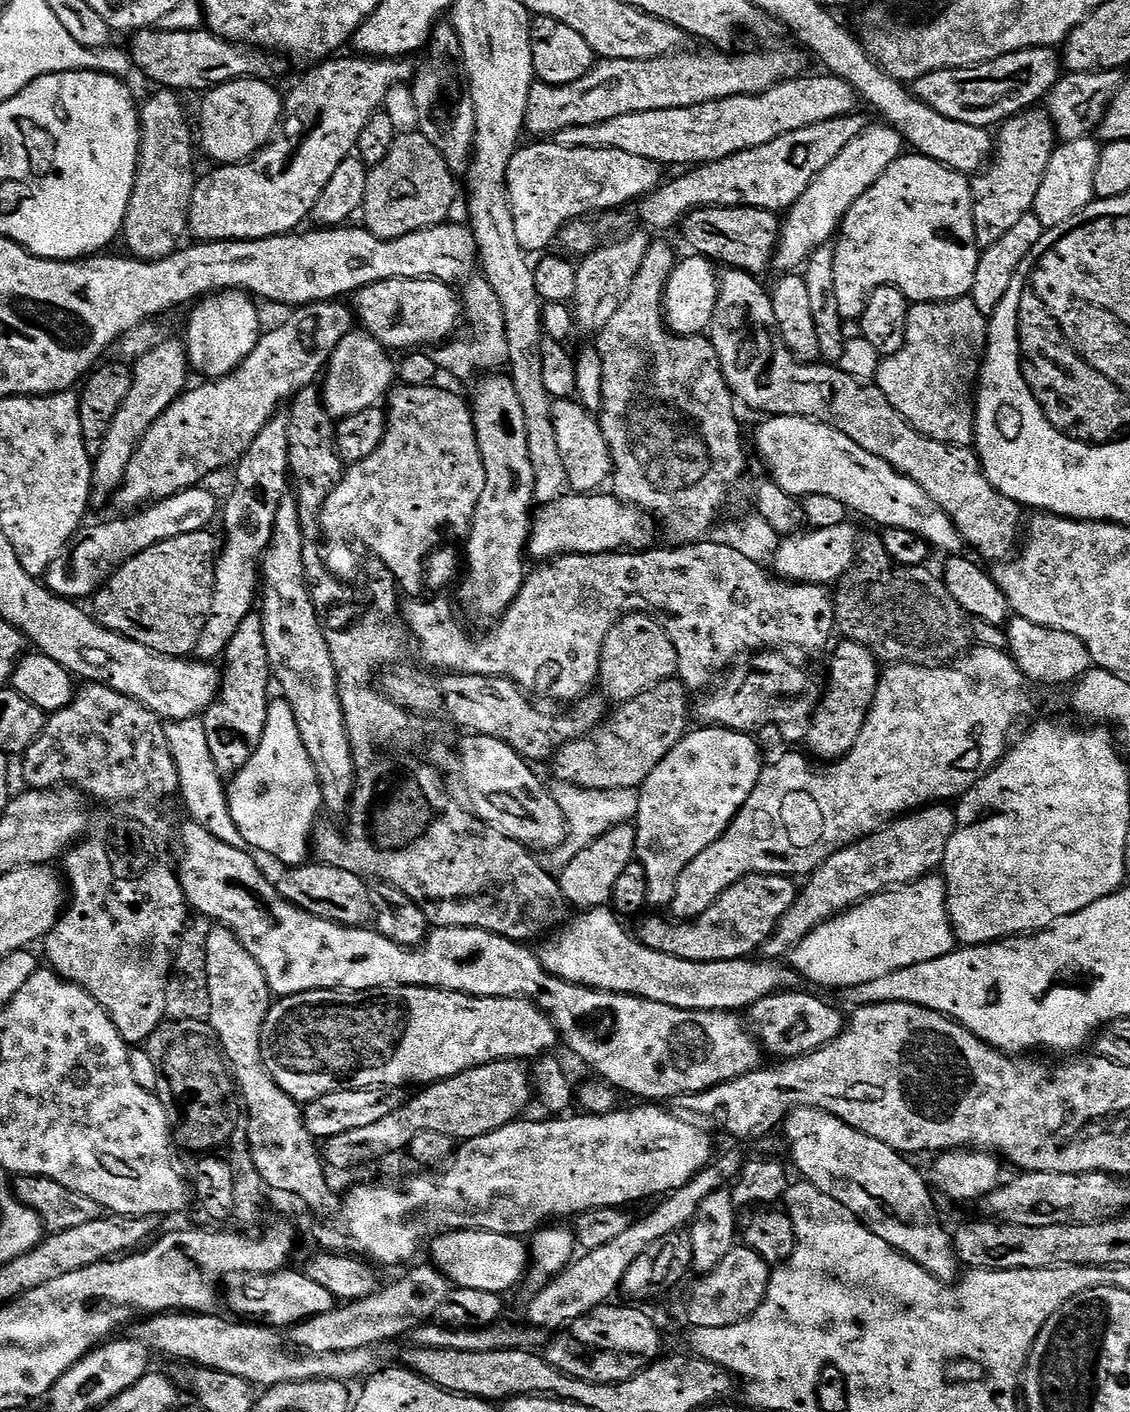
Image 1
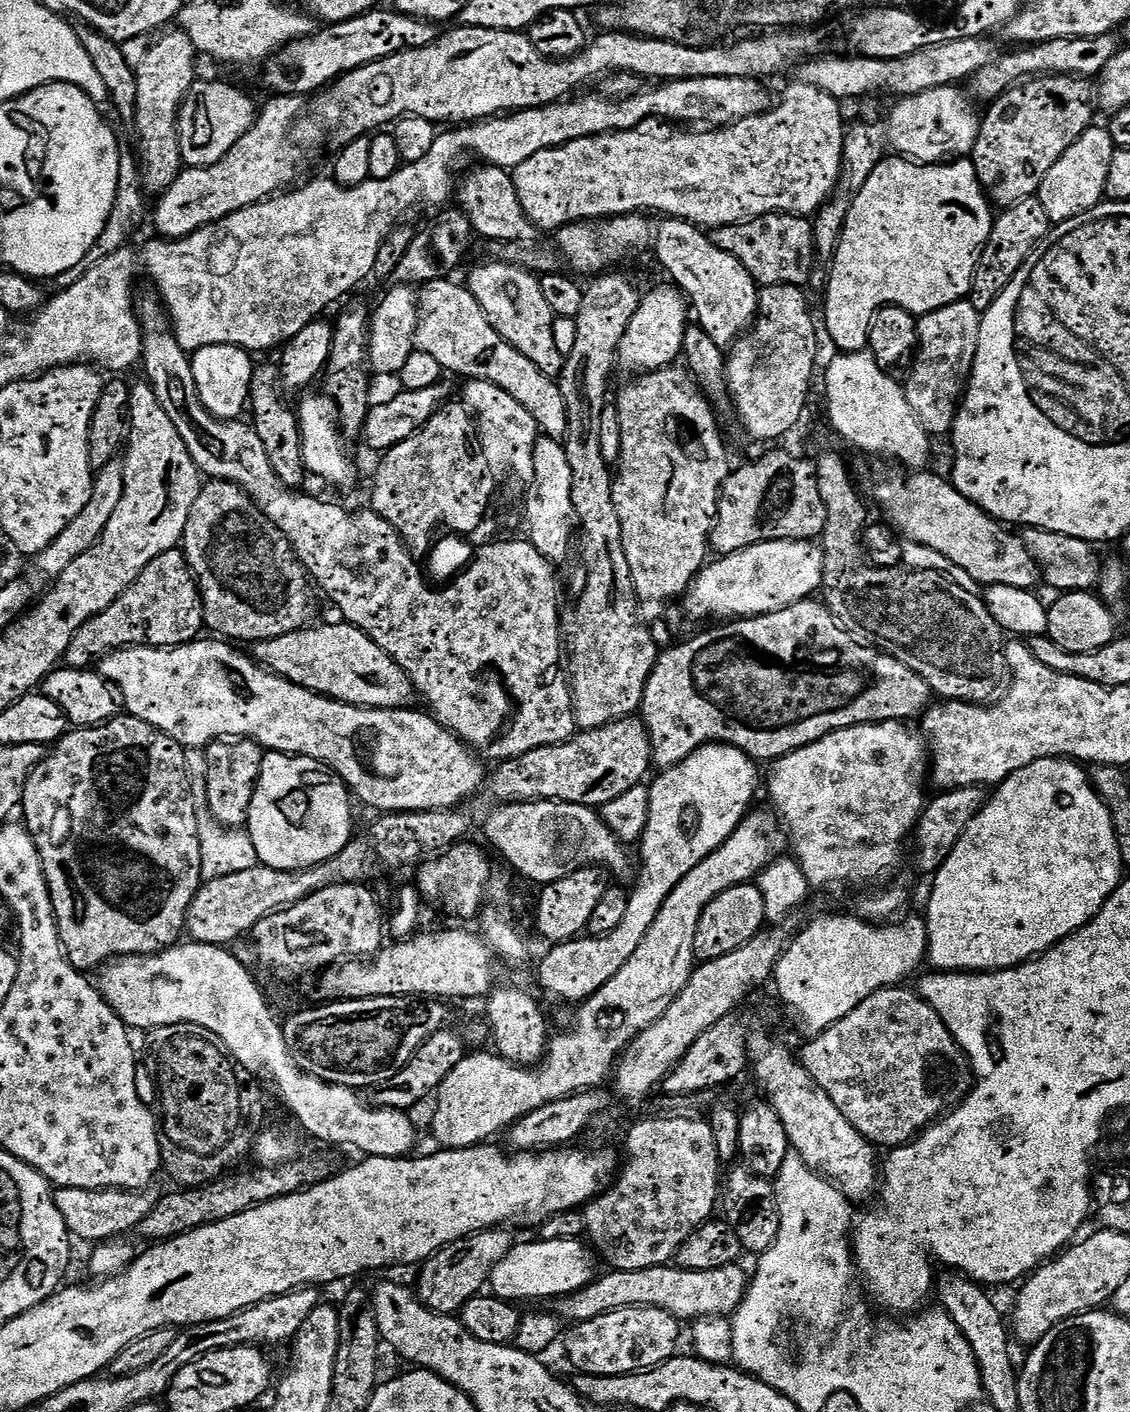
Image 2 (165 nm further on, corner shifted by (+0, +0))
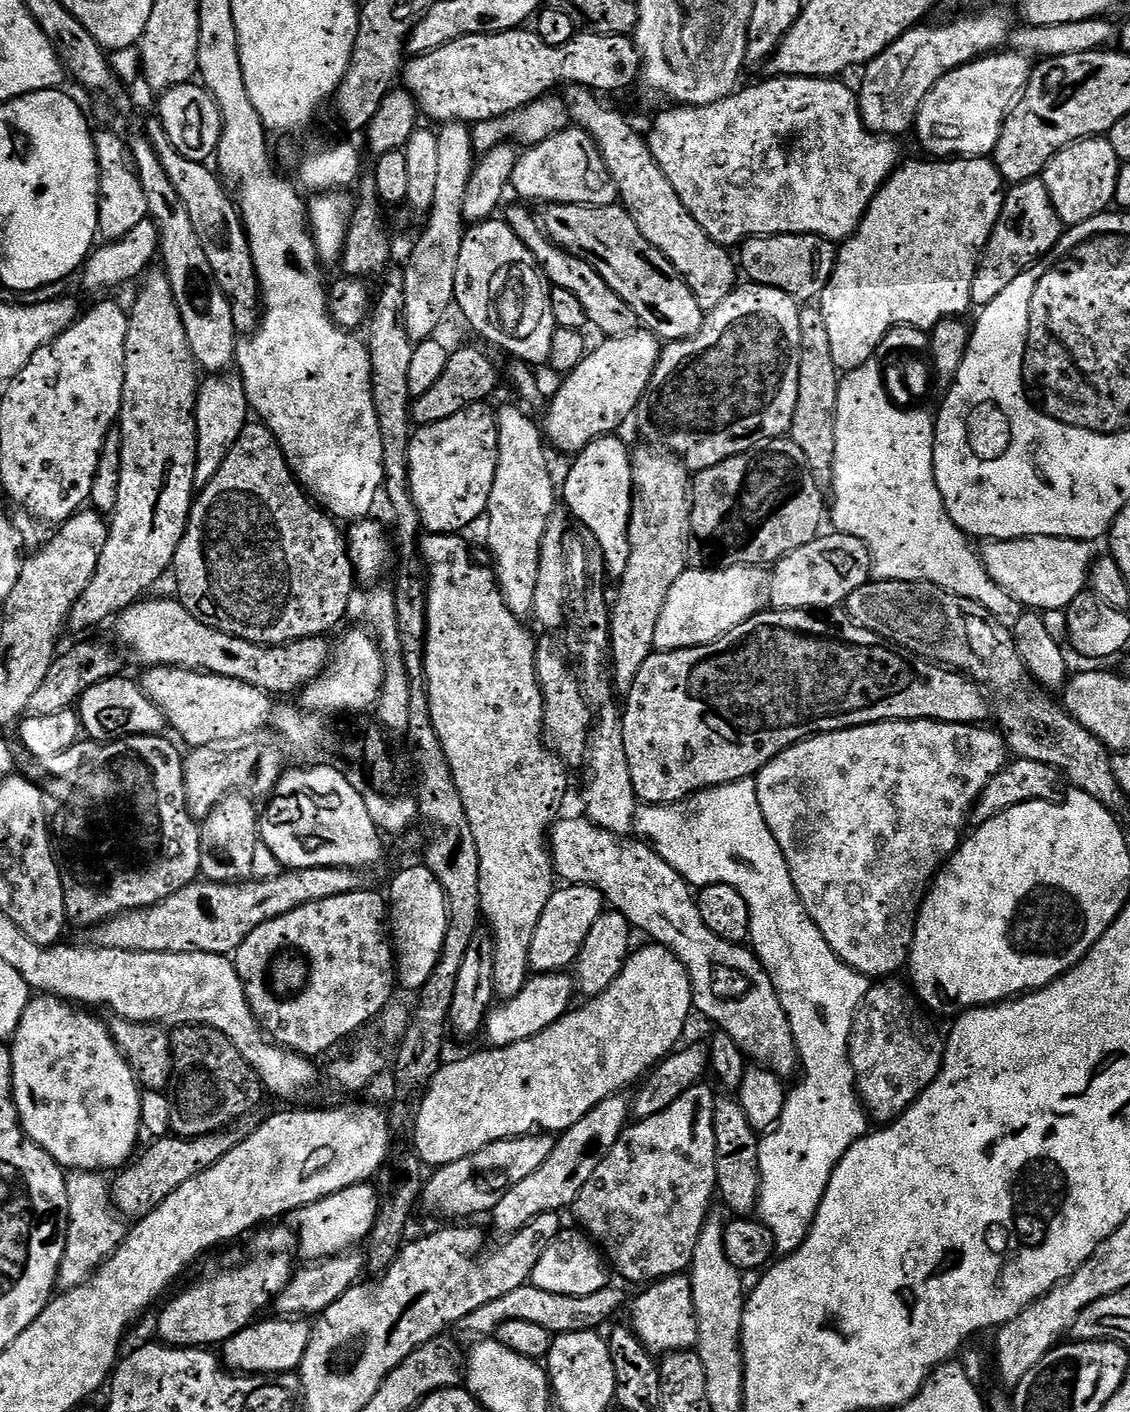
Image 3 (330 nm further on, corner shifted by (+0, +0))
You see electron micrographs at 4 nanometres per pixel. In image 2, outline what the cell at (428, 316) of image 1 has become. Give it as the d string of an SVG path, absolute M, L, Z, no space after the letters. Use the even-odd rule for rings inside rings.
M455 279L431 280L423 285L418 292L418 326L416 327L415 351L422 354L431 354L439 362L445 373L457 372L463 378L485 380L502 390L519 402L536 420L536 427L545 436L552 440L563 441L566 434L566 402L562 402L562 390L559 383L553 377L542 374L526 354L514 350L494 326L486 318L482 306L474 298L474 294L463 283L455 284Z

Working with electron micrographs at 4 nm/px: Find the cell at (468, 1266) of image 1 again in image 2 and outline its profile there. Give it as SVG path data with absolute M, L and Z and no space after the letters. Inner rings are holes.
M536 1238L533 1240L533 1244L513 1243L506 1258L502 1258L498 1266L494 1266L490 1281L491 1295L509 1302L548 1300L551 1296L556 1296L555 1298L571 1296L572 1293L592 1283L597 1275L597 1261L583 1239L542 1240ZM584 1244L586 1249L584 1249Z

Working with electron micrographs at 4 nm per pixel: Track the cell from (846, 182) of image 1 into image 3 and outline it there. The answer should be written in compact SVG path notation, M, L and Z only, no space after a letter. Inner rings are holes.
M1000 50L995 54L972 60L943 76L934 86L934 90L930 90L930 94L926 94L916 115L914 132L915 135L920 135L920 144L928 151L925 153L936 158L991 157L996 151L998 138L1004 129L1004 120L1027 89L1029 80L1032 79L1033 67L1033 61L1029 57L1015 50Z

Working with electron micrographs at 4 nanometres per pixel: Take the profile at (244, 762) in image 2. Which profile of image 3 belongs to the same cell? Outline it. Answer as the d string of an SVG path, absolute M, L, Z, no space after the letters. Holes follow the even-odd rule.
M223 796L200 824L200 876L216 884L239 884L251 877L254 848L261 843L258 808L247 796Z

